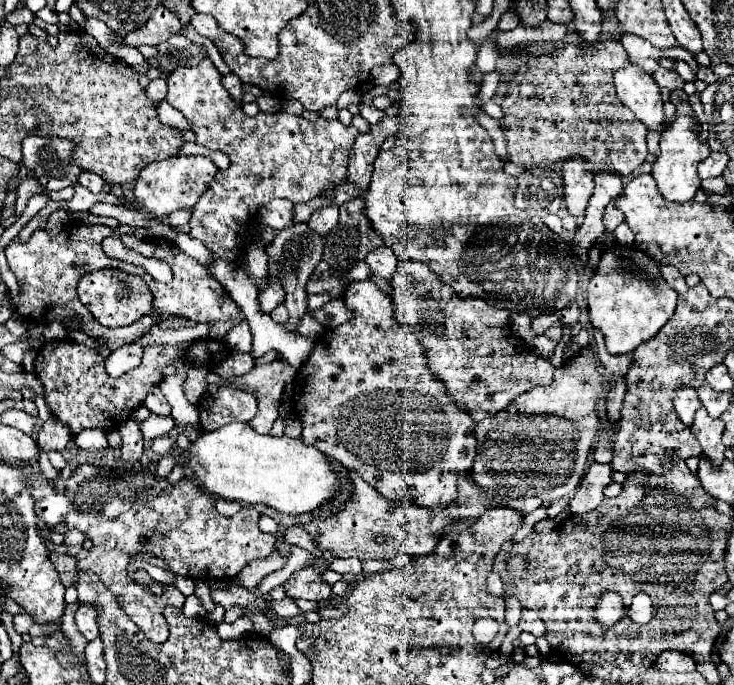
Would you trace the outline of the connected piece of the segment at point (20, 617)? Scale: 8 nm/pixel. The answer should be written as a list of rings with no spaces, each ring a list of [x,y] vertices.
[[[17,614],[17,616],[13,618],[13,626],[15,626],[15,632],[25,634],[25,632],[29,632],[29,628],[33,626],[33,618],[29,618],[27,614]]]

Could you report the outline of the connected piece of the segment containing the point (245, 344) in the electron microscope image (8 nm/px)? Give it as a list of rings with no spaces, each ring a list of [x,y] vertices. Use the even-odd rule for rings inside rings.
[[[247,320],[233,327],[223,342],[231,351],[250,353],[252,351],[252,334]]]

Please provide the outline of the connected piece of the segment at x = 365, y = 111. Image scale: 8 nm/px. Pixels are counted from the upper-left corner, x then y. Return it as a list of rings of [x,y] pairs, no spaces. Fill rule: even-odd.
[[[359,104],[359,110],[361,110],[361,116],[363,116],[369,124],[377,124],[377,122],[381,122],[381,118],[385,116],[383,110],[377,110],[377,108],[371,106],[371,104]]]

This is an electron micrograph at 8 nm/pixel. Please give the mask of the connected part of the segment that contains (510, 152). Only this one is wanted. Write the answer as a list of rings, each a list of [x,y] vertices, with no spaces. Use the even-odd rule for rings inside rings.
[[[605,40],[605,42],[579,42],[579,44],[565,44],[549,54],[531,58],[521,70],[509,78],[509,88],[505,92],[501,112],[503,112],[503,126],[507,128],[507,156],[511,162],[521,164],[525,168],[539,166],[551,168],[553,164],[583,158],[589,166],[591,174],[611,172],[619,176],[629,176],[637,166],[645,162],[647,156],[647,130],[637,120],[637,116],[623,106],[623,102],[615,94],[613,74],[615,70],[625,68],[629,64],[627,52],[621,42]]]

